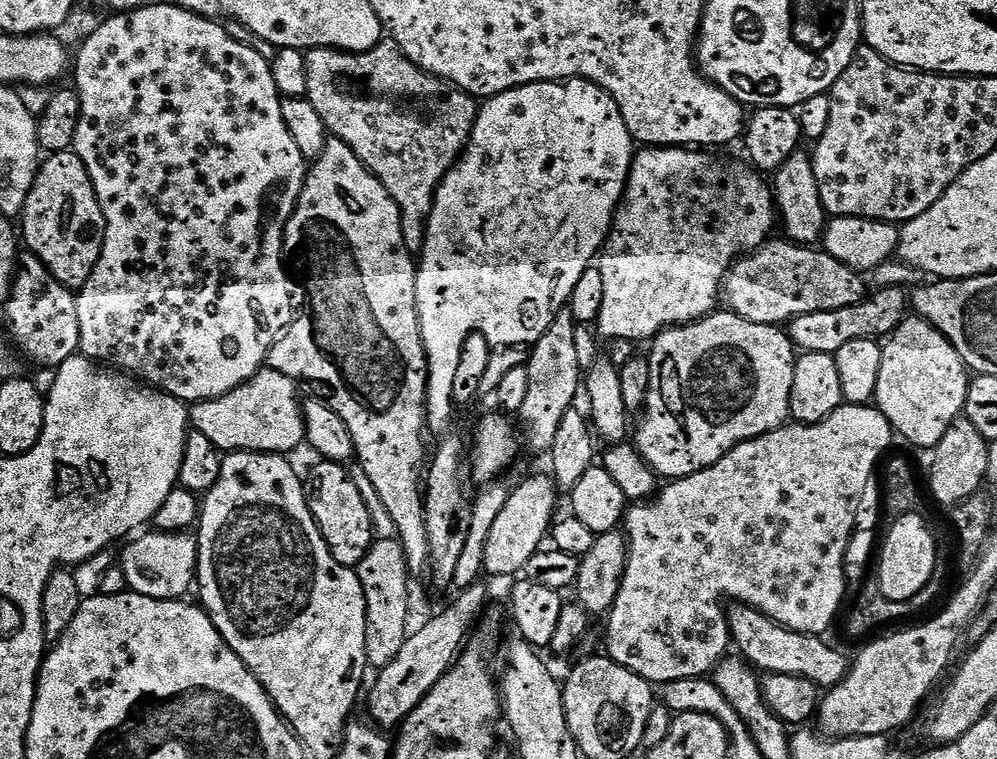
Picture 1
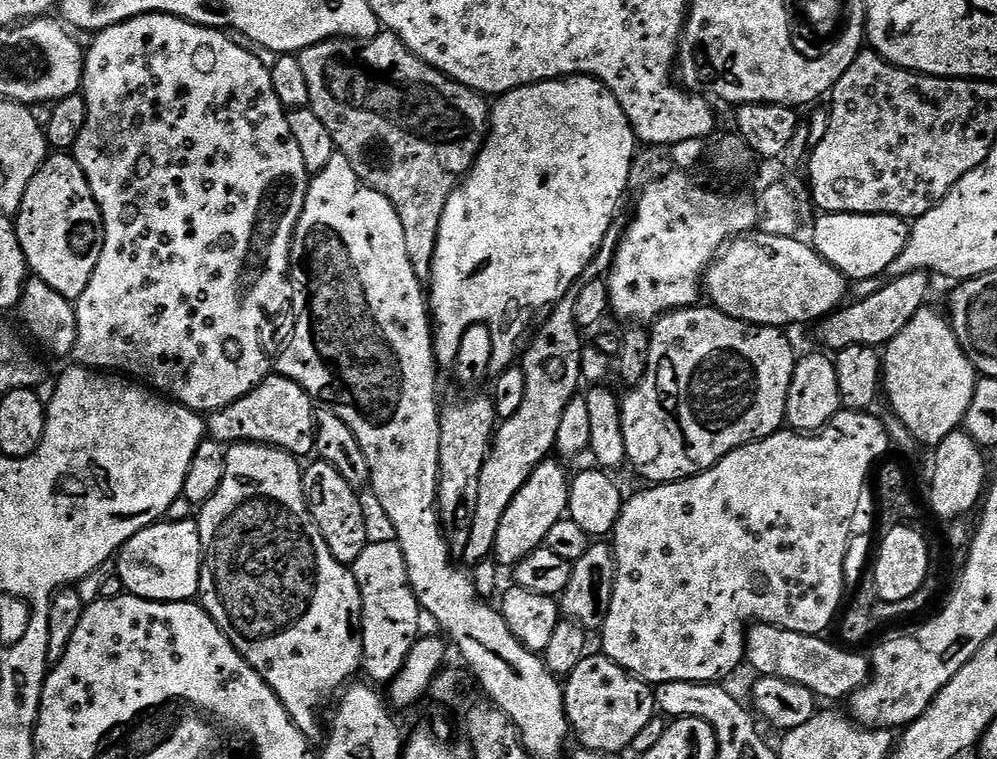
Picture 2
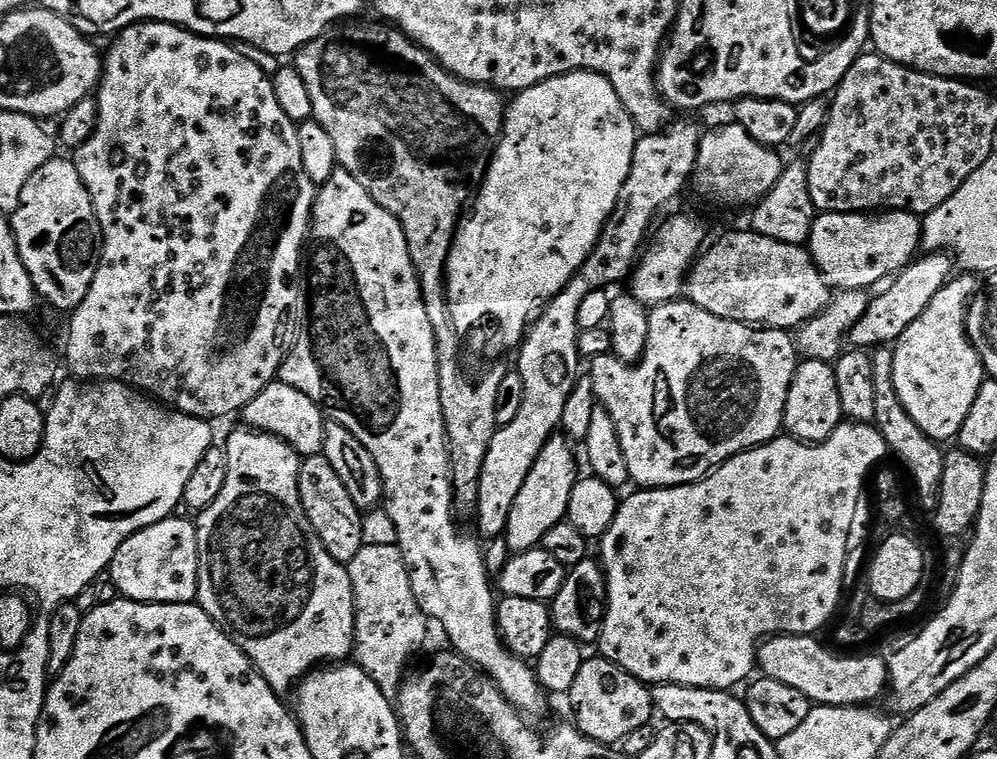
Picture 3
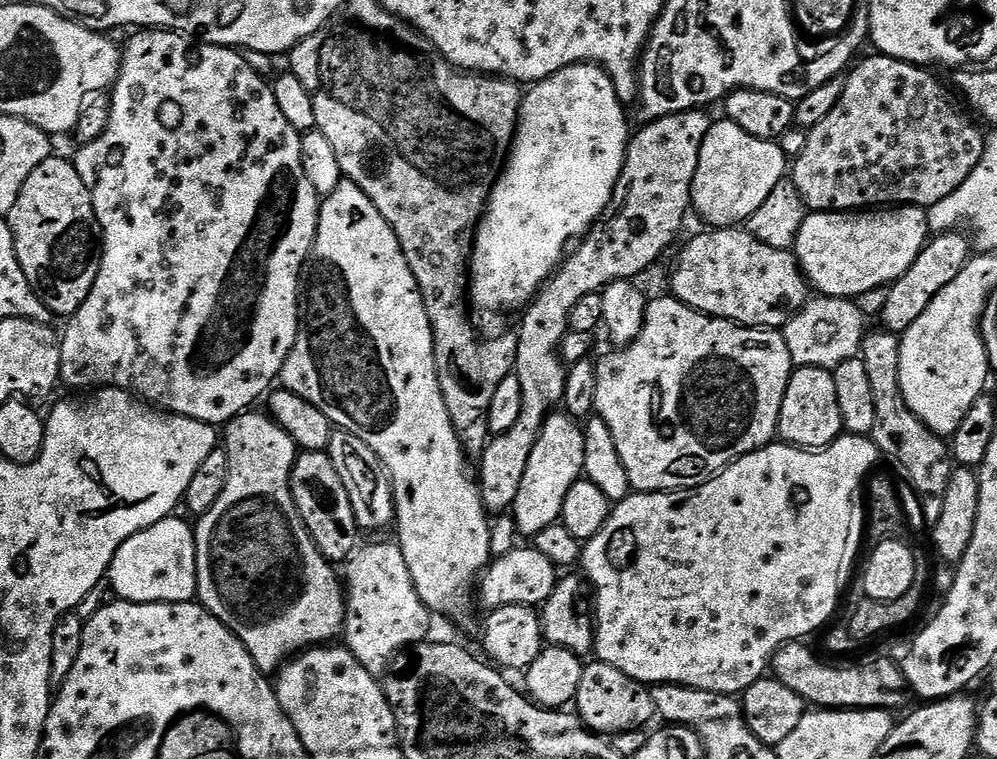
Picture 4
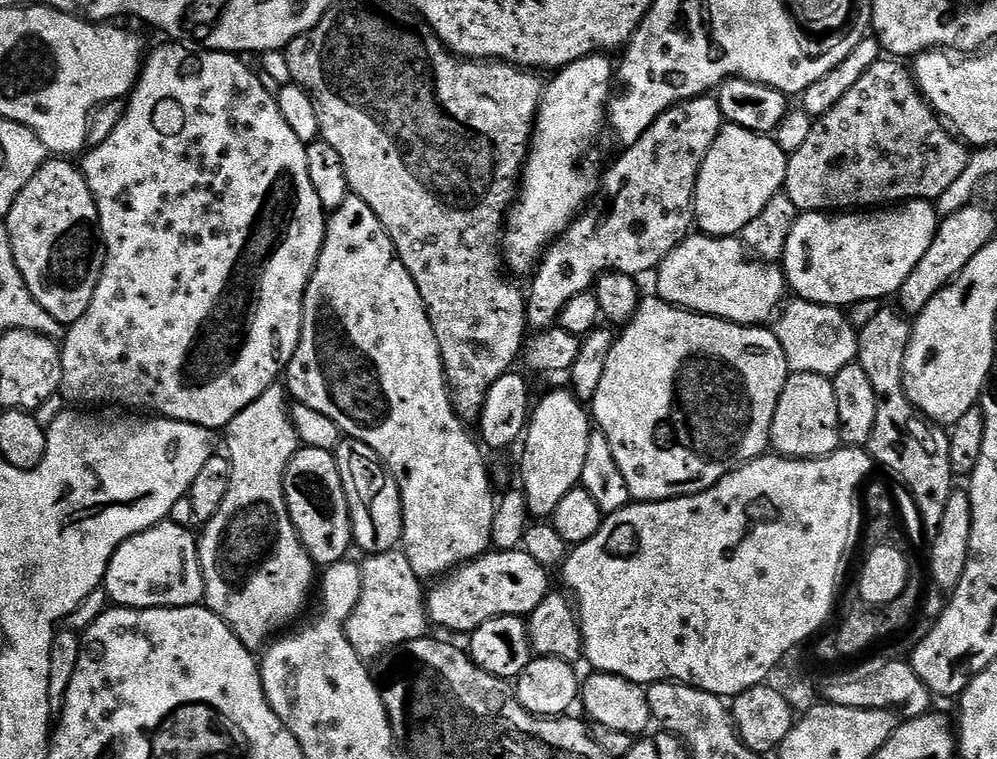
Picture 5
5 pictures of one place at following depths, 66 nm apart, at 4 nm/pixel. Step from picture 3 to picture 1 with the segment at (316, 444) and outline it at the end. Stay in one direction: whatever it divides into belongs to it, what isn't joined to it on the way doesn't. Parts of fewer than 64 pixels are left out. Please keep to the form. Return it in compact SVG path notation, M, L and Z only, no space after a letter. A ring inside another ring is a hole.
M267 366L260 369L256 375L252 376L242 386L238 386L234 390L230 390L230 394L222 394L222 398L214 398L213 400L202 400L193 403L190 408L190 424L193 429L202 434L206 434L206 438L210 438L210 442L214 442L214 446L218 446L221 453L227 454L229 452L270 452L273 454L292 454L299 444L305 443L306 437L304 434L304 410L302 407L302 396L296 393L298 389L297 381L290 379L286 374L275 372L274 369Z

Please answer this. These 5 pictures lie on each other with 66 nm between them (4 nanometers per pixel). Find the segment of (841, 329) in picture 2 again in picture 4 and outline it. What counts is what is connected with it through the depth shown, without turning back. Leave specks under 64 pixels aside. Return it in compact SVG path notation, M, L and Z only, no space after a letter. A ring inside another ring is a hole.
M953 230L943 234L936 234L924 245L923 250L918 254L914 266L902 274L895 284L887 289L888 301L884 304L884 309L880 312L880 320L885 329L889 332L902 334L910 326L914 326L914 321L930 306L930 302L950 282L954 282L956 275L964 269L965 264L970 259L970 240L967 235Z

